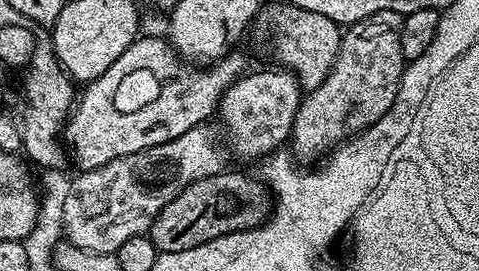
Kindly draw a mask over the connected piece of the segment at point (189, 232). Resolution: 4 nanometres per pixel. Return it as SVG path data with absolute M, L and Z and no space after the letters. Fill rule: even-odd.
M223 169L217 175L212 175L211 177L203 177L202 179L196 179L194 183L192 183L191 185L187 185L187 189L183 189L171 201L167 201L167 205L163 205L163 209L159 209L159 213L155 217L155 221L153 222L153 224L149 226L147 234L149 240L152 241L152 243L154 243L155 246L157 246L158 252L164 253L166 255L170 255L171 253L179 253L183 249L195 249L196 247L198 247L199 245L203 245L207 241L215 241L215 237L223 237L224 235L233 235L237 231L249 231L250 229L252 229L252 227L259 227L261 226L262 223L265 222L266 219L268 219L270 210L271 210L271 192L269 188L266 187L265 184L261 182L260 178L253 177L253 179L251 179L249 176L244 175L244 173L241 171L229 171L229 169Z

